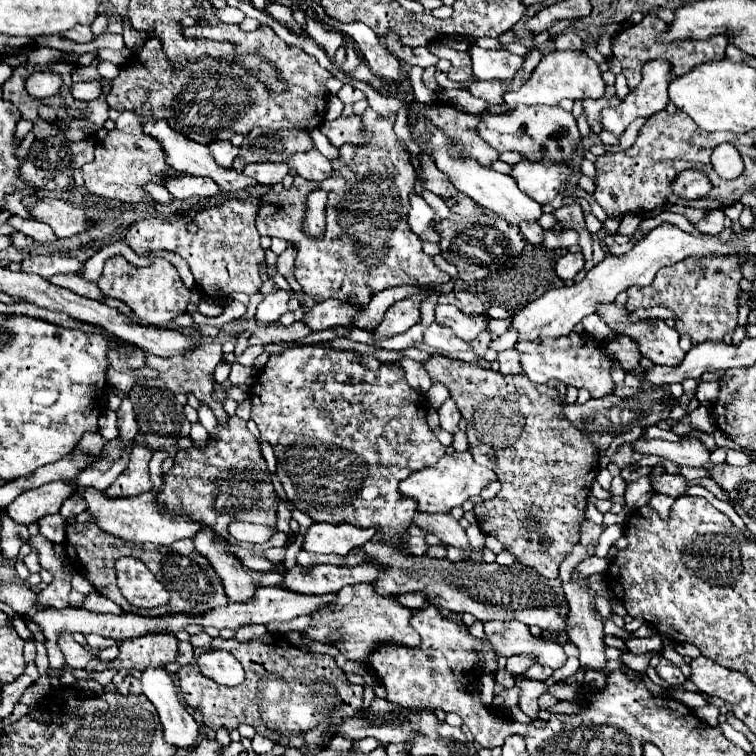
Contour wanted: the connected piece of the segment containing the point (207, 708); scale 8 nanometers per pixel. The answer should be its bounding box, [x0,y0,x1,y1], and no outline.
[177,634,363,754]

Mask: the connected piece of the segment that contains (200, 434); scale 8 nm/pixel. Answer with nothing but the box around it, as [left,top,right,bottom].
[191,422,207,446]

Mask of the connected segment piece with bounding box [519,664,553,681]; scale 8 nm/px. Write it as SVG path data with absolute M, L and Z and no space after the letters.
M534 664L525 673L519 675L522 678L528 678L533 680L544 681L552 675L552 671L548 668L541 666L540 664Z

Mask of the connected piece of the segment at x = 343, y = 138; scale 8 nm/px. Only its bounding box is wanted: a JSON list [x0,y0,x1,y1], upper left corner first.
[319,116,365,146]

